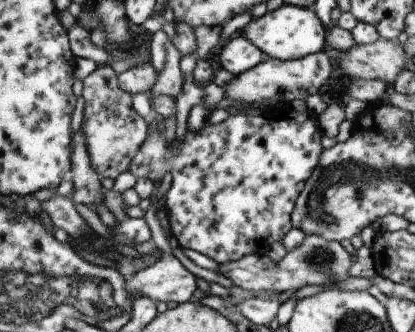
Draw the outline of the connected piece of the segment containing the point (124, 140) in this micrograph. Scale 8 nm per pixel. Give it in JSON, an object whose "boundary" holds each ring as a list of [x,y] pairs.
{"boundary":[[[108,63],[98,68],[95,67],[95,70],[82,79],[81,96],[84,102],[81,123],[82,136],[86,142],[86,152],[91,166],[101,179],[114,180],[121,172],[127,171],[131,159],[146,138],[147,120],[143,120],[137,112],[133,111],[130,105],[132,96],[119,88],[115,73]]]}

